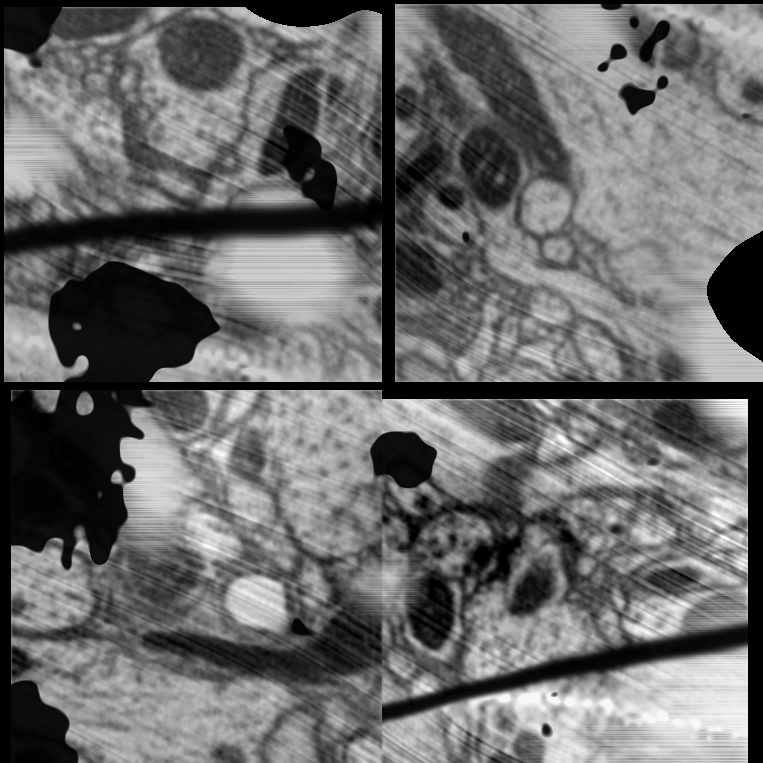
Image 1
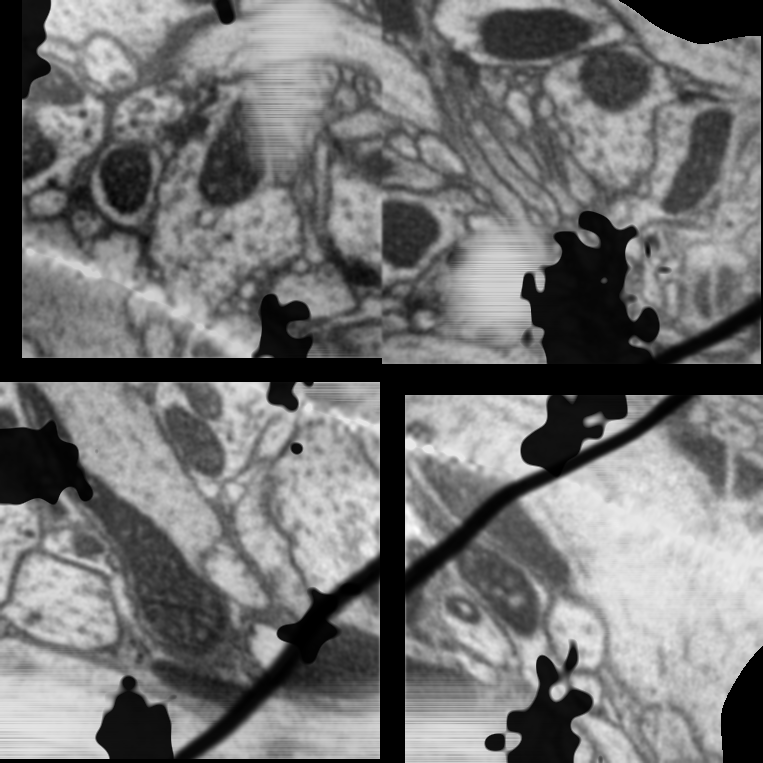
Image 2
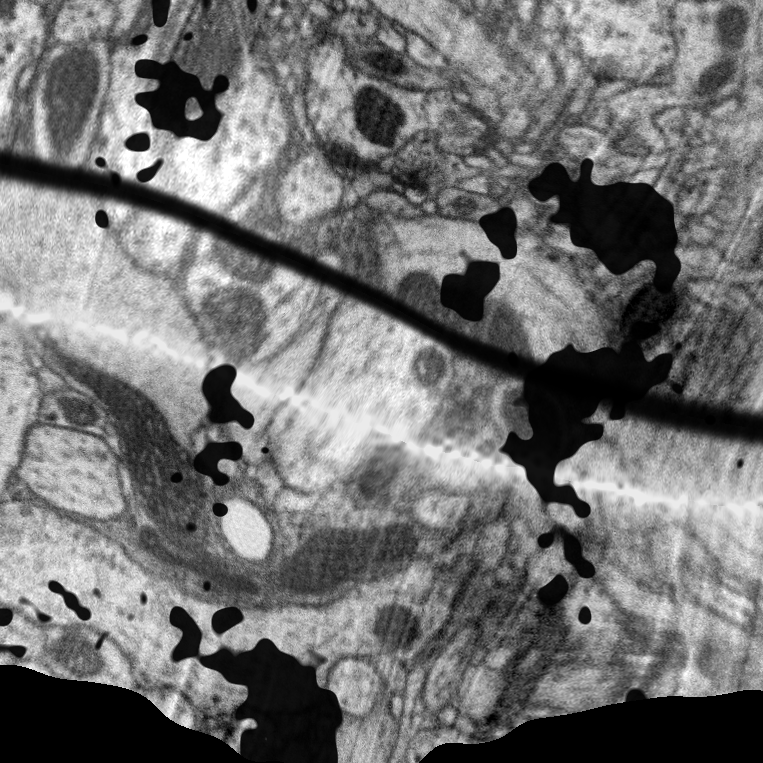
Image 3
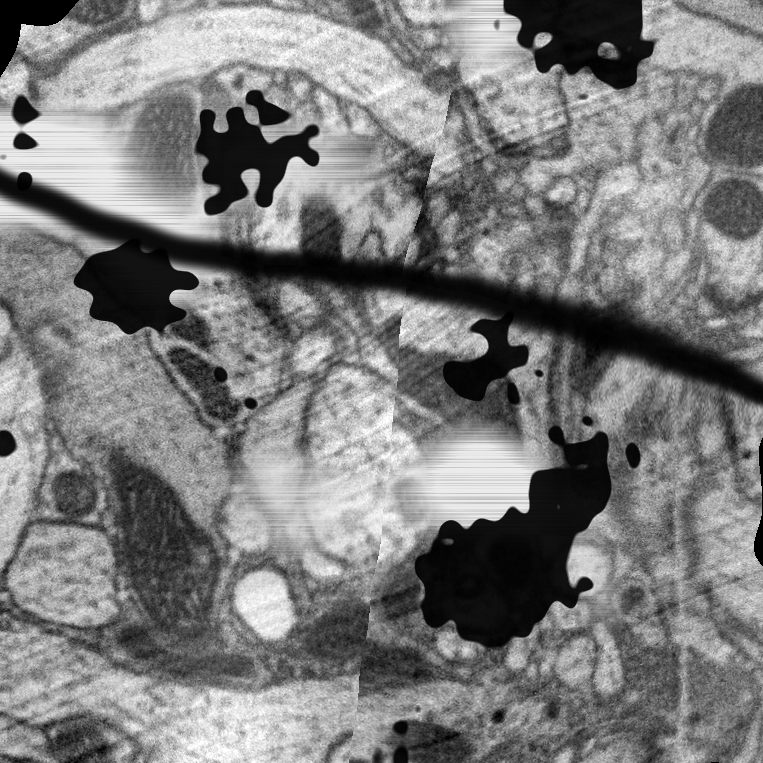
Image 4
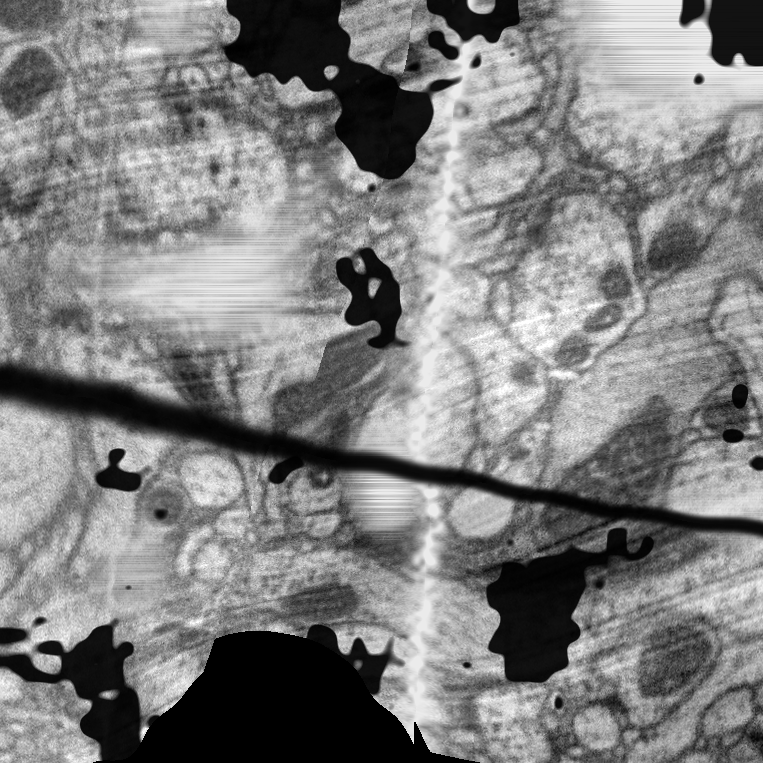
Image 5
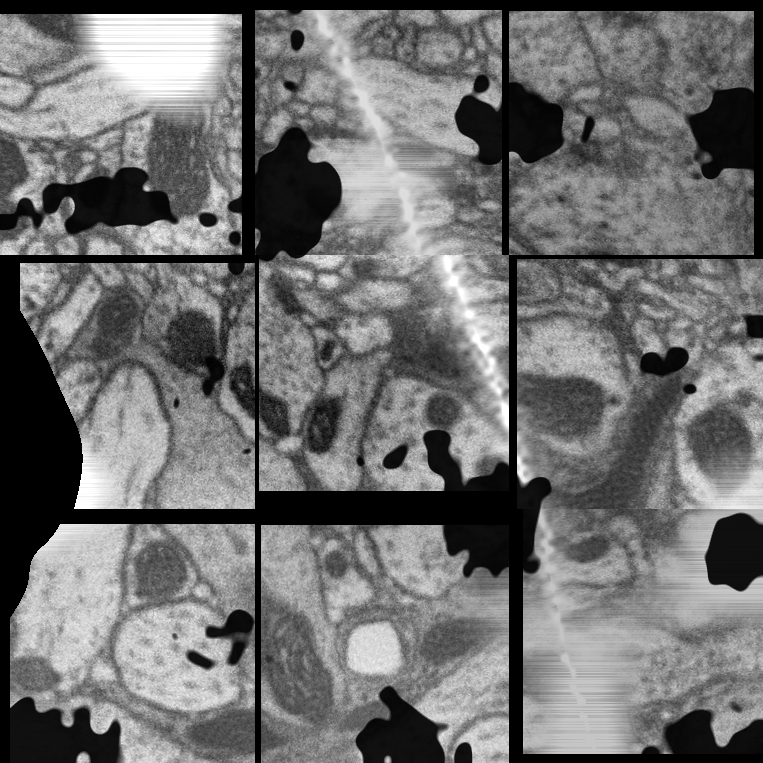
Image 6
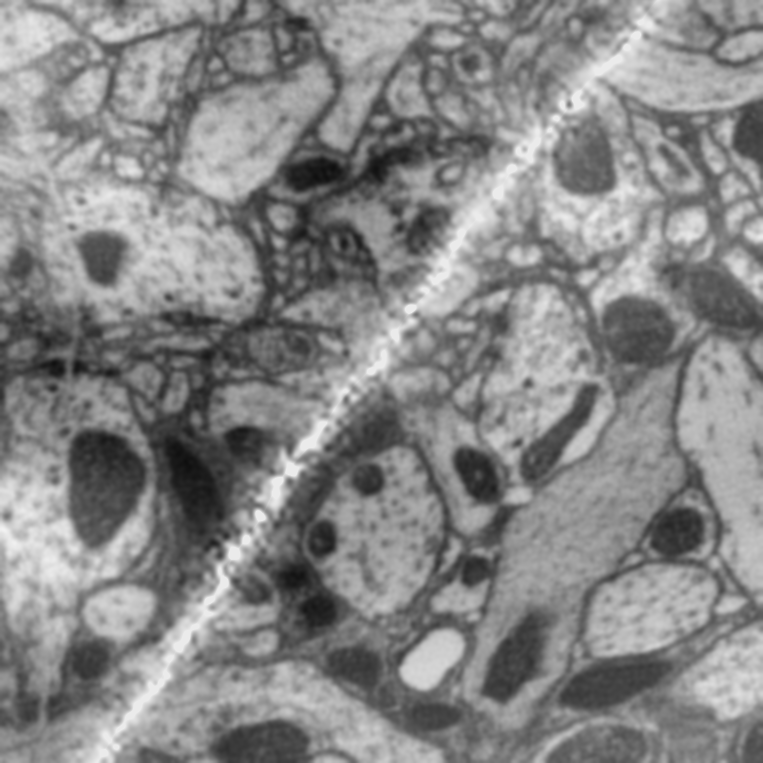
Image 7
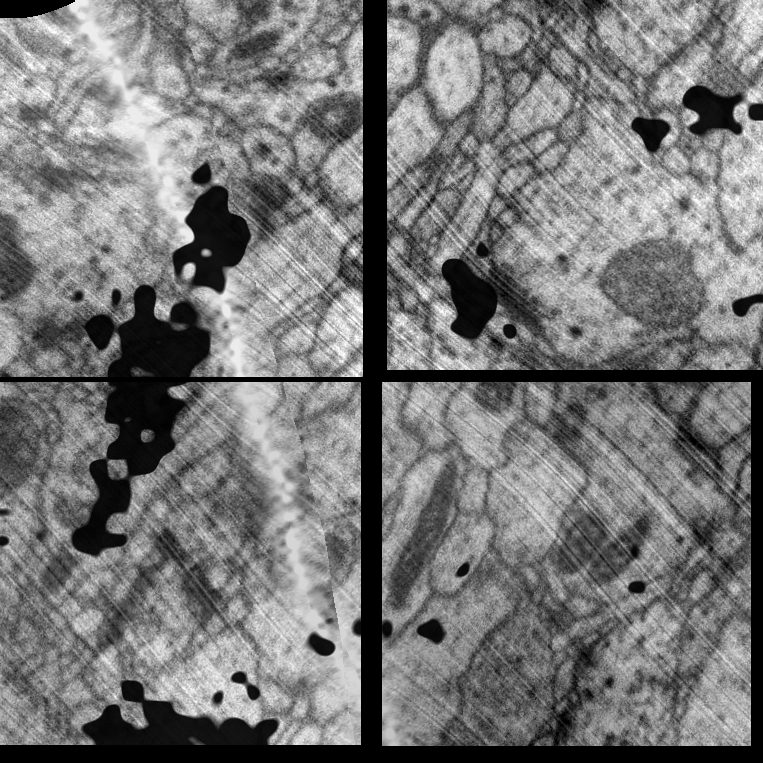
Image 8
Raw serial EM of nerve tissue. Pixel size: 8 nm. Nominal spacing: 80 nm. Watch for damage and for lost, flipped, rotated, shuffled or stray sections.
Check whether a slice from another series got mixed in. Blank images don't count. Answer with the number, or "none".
8

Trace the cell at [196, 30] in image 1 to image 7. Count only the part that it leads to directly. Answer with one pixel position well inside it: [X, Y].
[150, 76]

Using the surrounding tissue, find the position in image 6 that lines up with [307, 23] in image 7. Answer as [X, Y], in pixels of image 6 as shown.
[379, 30]

